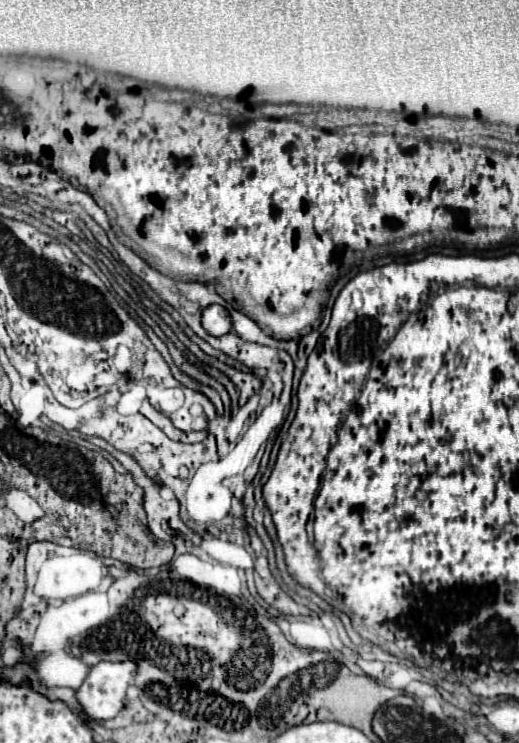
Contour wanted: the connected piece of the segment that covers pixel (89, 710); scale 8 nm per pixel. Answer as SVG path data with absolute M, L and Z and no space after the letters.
M134 661L126 663L98 663L86 675L82 687L76 691L76 699L82 711L96 721L106 721L116 717L124 707L126 689L134 679Z

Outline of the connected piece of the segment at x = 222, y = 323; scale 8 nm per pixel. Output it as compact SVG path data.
M210 305L202 313L202 327L212 337L222 337L232 331L232 317L230 313L220 305Z

